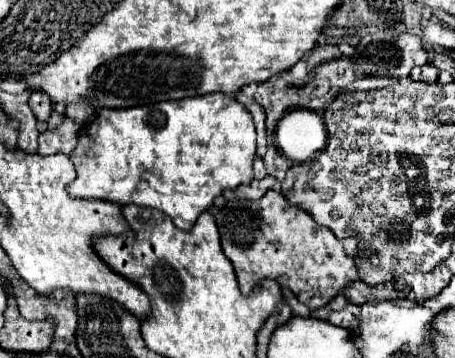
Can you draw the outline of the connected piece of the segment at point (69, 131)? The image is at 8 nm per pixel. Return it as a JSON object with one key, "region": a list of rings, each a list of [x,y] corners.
{"region":[[[65,116],[65,120],[57,128],[47,128],[43,134],[39,134],[39,154],[71,154],[73,146],[77,146],[77,134],[81,130],[81,124],[73,122]]]}

